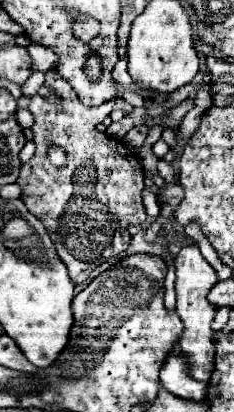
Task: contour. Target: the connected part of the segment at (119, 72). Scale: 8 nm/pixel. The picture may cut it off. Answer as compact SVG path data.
M121 58L115 66L113 66L113 80L127 86L127 88L137 88L135 82L131 80L129 72L127 72L127 58Z

